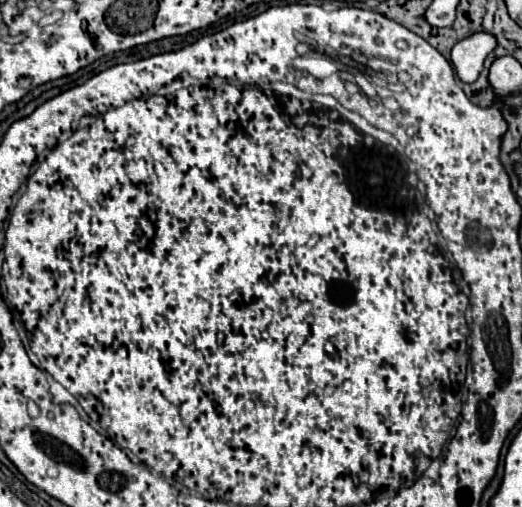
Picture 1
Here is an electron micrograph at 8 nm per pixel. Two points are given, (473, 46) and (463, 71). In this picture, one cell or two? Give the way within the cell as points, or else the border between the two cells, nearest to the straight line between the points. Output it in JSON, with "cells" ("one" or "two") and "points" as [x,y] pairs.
{"cells":"one","points":[[467,59]]}

